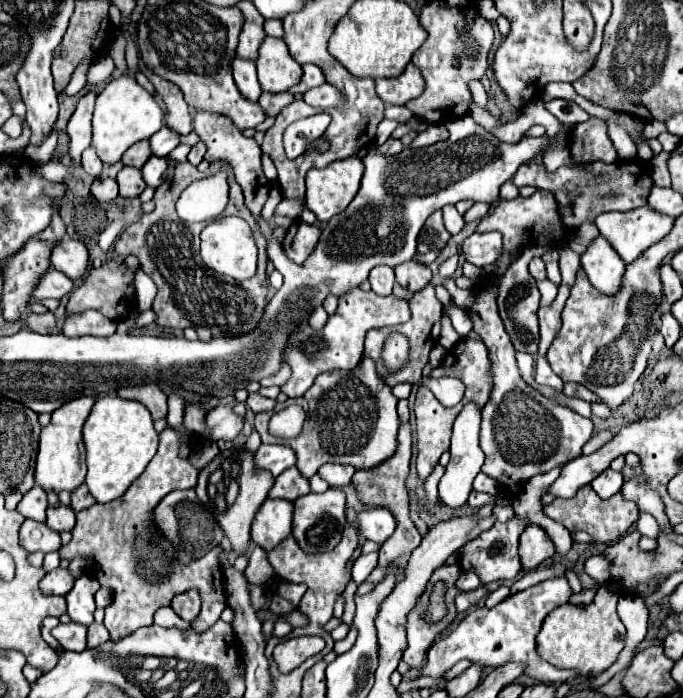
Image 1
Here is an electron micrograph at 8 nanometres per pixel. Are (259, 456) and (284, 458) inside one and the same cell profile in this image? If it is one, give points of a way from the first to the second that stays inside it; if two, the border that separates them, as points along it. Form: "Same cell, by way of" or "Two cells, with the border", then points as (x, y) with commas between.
Same cell, by way of (271, 458)

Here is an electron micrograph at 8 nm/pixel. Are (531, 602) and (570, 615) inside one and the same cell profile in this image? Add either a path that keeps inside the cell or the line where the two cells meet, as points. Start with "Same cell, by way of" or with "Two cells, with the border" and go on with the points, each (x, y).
Two cells, with the border (569, 603), (553, 610), (545, 618), (541, 631), (536, 637), (536, 649), (539, 656), (545, 662), (552, 664), (558, 669), (576, 671), (577, 675)

